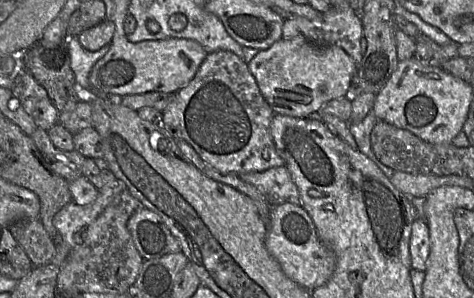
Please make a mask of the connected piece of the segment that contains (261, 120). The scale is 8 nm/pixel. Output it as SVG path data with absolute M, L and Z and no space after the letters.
M218 50L207 53L192 80L174 94L173 100L162 111L161 125L175 139L183 139L190 144L214 169L223 174L241 175L285 166L270 132L273 115L274 112L262 96L247 63L233 52Z

